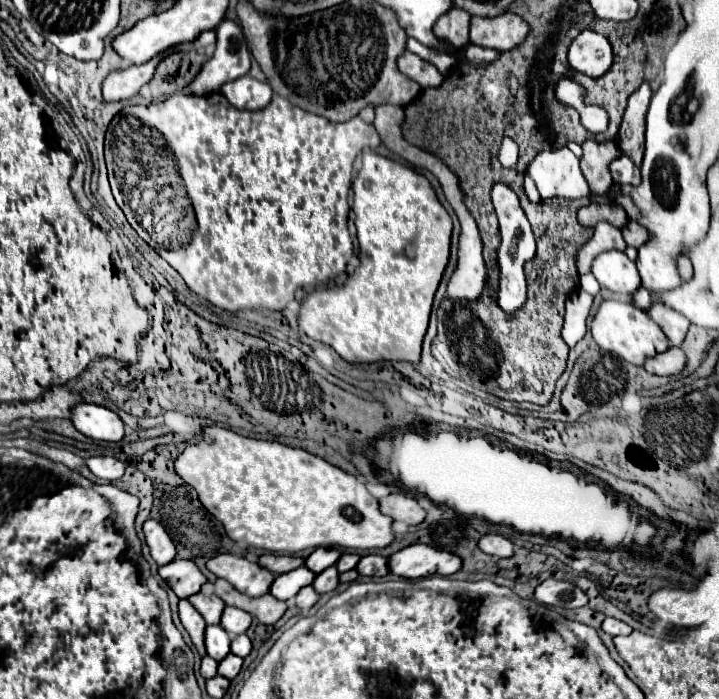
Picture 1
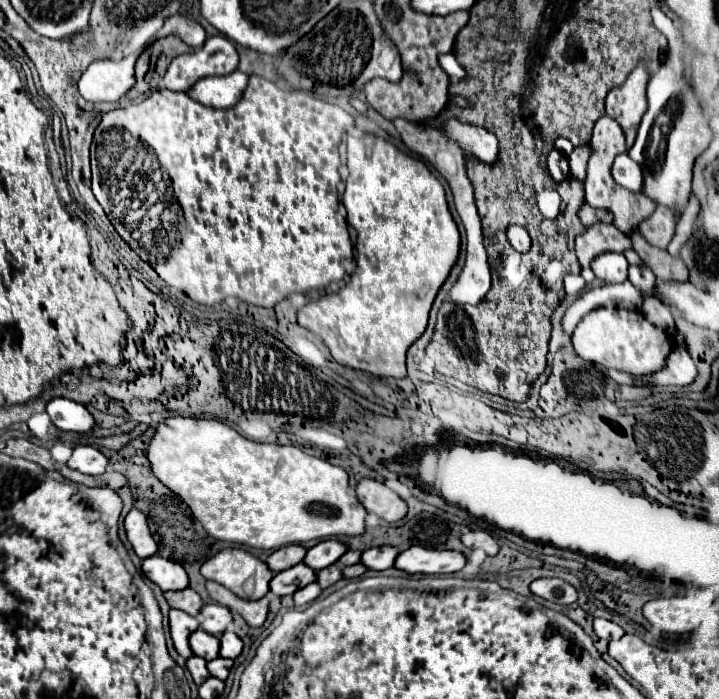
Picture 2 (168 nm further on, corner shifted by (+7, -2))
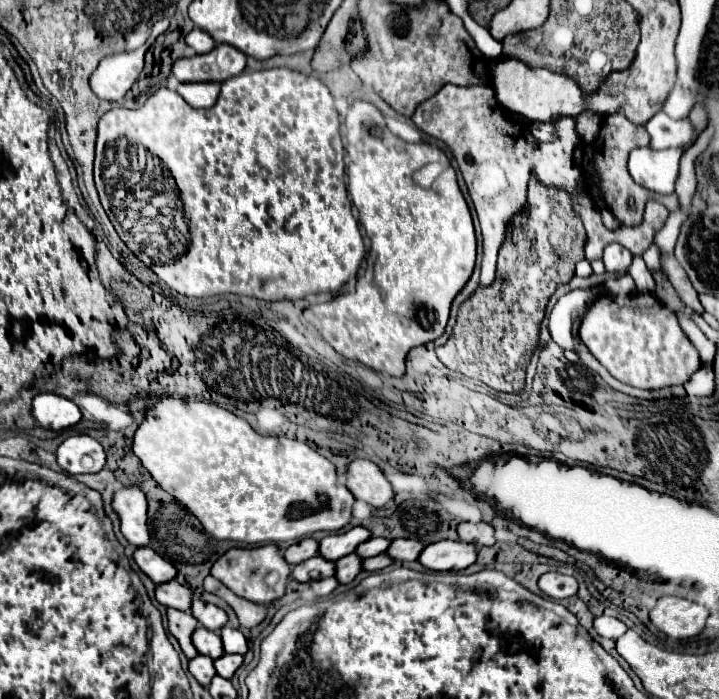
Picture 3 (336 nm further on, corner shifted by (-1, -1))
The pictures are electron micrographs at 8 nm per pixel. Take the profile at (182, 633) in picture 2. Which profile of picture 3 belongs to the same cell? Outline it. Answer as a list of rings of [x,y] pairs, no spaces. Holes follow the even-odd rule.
[[[169,608],[167,616],[169,616],[169,632],[179,640],[183,654],[189,660],[195,658],[199,652],[195,650],[195,646],[191,642],[191,634],[199,624],[197,618],[193,618],[193,614],[189,614],[189,612],[181,612],[181,610],[175,610],[175,608]]]

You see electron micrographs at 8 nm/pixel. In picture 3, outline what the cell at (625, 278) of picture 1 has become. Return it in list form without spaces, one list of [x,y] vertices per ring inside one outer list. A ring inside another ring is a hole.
[[[609,244],[603,252],[603,264],[605,270],[611,274],[627,274],[629,266],[631,266],[631,252],[619,244]]]

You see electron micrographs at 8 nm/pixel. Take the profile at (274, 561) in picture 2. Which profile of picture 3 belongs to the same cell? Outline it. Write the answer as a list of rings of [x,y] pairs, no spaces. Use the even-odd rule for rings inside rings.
[[[305,538],[305,540],[293,544],[285,550],[285,560],[287,560],[287,564],[295,566],[299,562],[305,562],[305,560],[313,558],[317,554],[317,550],[319,550],[319,542],[313,540],[313,538]]]

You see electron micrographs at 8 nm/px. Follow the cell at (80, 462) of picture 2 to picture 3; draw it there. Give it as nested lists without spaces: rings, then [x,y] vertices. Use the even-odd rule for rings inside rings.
[[[79,434],[57,448],[57,462],[67,474],[93,474],[105,468],[107,454],[95,438]]]

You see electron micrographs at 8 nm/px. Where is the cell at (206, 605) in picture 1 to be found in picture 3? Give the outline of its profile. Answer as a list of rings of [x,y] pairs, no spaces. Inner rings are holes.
[[[171,580],[167,584],[157,586],[157,600],[167,606],[167,608],[177,608],[183,612],[189,612],[189,606],[193,602],[193,592],[191,588],[179,584],[177,580]]]

